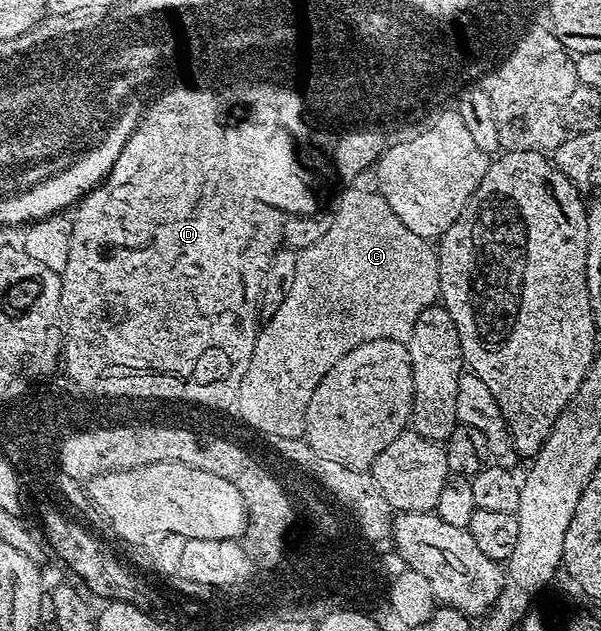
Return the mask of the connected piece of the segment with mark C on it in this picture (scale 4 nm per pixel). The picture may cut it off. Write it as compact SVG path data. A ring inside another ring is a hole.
M346 190L340 197L340 206L334 209L330 231L300 253L290 295L286 295L282 307L259 326L240 396L244 416L260 429L269 429L283 437L300 437L310 395L314 395L326 371L330 371L346 351L374 339L407 343L414 319L440 296L438 253L428 245L431 244L425 238L414 235L414 231L398 220L379 192Z

